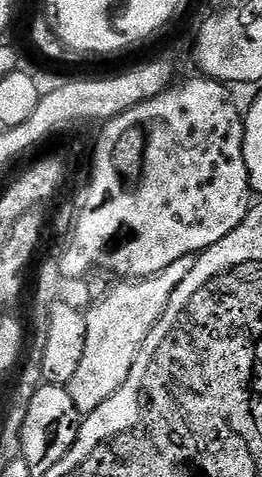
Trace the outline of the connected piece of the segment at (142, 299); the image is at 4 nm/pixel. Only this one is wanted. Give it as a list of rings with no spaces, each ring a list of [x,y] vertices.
[[[194,257],[182,258],[152,278],[120,281],[120,286],[112,285],[95,302],[96,306],[86,311],[85,356],[81,356],[81,365],[69,387],[80,415],[86,416],[101,408],[101,404],[105,404],[105,400],[125,384],[149,332],[153,332],[161,316],[165,316],[165,308],[169,308],[169,300],[173,292],[177,292],[177,284],[193,272],[194,263]]]

